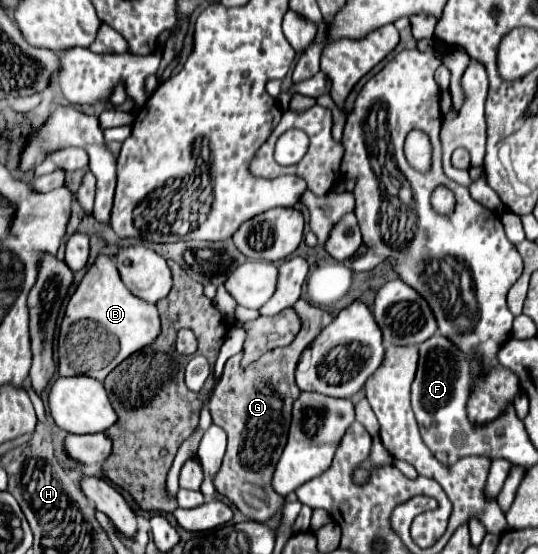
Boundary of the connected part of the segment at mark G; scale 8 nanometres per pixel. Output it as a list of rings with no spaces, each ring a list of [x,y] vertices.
[[[303,298],[297,300],[293,308],[303,322],[301,332],[297,334],[293,344],[263,354],[263,358],[253,362],[253,366],[249,366],[247,370],[241,368],[242,352],[231,356],[225,362],[217,390],[209,400],[213,424],[221,426],[229,438],[223,466],[215,478],[215,488],[219,494],[227,496],[245,516],[257,522],[267,522],[285,504],[285,498],[273,490],[271,478],[285,448],[287,430],[291,422],[291,404],[299,394],[299,388],[295,384],[295,368],[303,350],[333,320],[329,312],[309,304]]]

